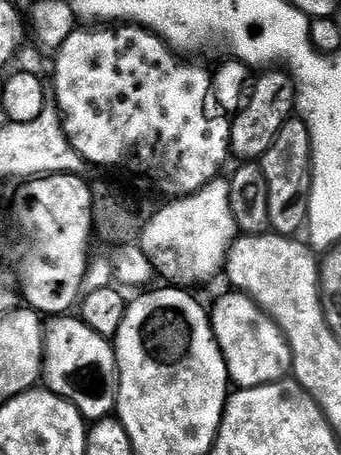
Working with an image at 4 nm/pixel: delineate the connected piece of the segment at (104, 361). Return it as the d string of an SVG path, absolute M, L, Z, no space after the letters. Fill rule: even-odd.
M51 317L43 333L42 382L46 390L68 399L87 421L108 418L115 411L115 392L119 386L119 370L115 364L112 340L101 337L85 325L82 318Z

